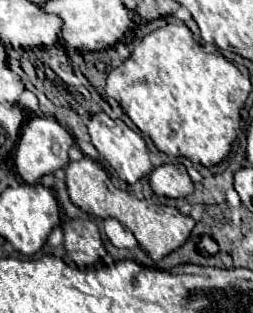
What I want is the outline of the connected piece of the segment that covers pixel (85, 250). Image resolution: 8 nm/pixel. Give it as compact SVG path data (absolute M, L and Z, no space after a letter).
M80 218L66 220L62 224L62 232L64 232L66 254L76 262L80 270L96 264L98 260L103 260L107 266L114 264L113 258L102 244L100 232L94 222Z

